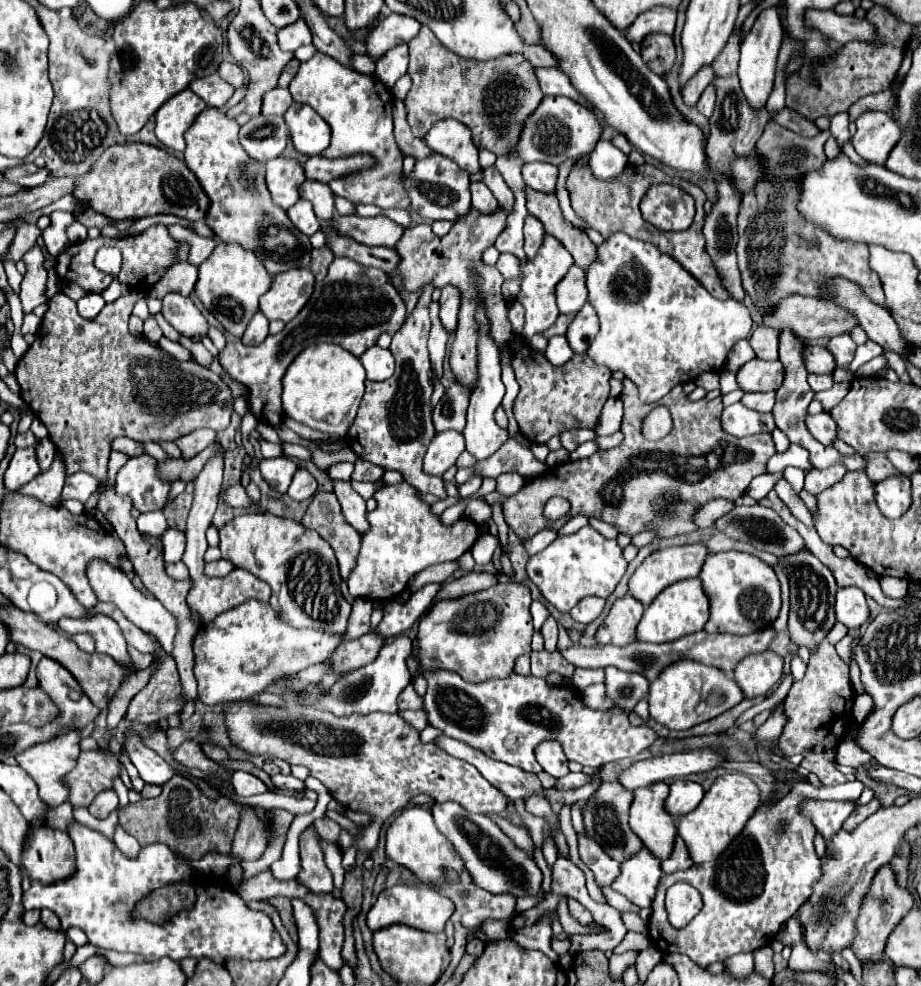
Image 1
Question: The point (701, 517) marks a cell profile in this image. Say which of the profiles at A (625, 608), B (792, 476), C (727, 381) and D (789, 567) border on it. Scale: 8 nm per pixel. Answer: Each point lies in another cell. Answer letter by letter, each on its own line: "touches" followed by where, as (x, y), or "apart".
A: apart
B: apart
C: apart
D: apart

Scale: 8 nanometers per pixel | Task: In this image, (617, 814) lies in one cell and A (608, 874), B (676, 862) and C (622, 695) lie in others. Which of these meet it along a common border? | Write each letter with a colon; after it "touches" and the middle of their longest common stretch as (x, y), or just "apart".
A: touches (603, 849)
B: apart
C: apart

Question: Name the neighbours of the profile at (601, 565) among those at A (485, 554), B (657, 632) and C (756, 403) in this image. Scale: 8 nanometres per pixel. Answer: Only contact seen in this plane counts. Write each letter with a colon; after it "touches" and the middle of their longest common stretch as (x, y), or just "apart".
A: apart
B: apart
C: apart

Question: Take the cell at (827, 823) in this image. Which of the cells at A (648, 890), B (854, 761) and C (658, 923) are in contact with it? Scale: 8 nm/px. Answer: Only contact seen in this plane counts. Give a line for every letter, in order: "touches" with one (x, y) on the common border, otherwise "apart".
A: apart
B: apart
C: touches (817, 799)

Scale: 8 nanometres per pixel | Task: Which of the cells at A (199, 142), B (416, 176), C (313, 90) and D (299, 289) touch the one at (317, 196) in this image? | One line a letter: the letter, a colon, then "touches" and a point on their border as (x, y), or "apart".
A: apart
B: apart
C: touches (330, 189)
D: apart

